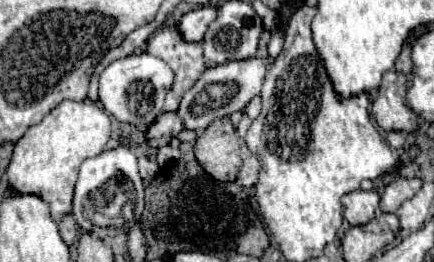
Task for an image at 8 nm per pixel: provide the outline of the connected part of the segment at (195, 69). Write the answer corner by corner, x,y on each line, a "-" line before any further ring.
165,26
157,34
153,34
145,52
159,56
173,70
175,84
173,90
167,92
163,112
175,112
185,90
189,90
189,86
193,86
193,82
205,72
201,42
185,42
181,34
177,34
177,28

